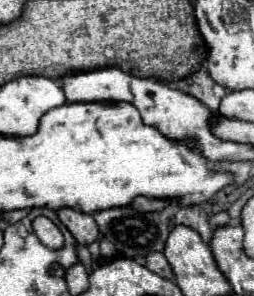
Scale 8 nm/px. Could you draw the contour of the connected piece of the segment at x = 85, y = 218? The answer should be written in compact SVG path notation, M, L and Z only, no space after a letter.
M62 208L62 210L58 210L58 216L60 216L62 224L72 232L72 236L76 238L78 244L88 246L94 240L98 240L98 226L90 214L84 214L84 212L78 212L72 208Z

